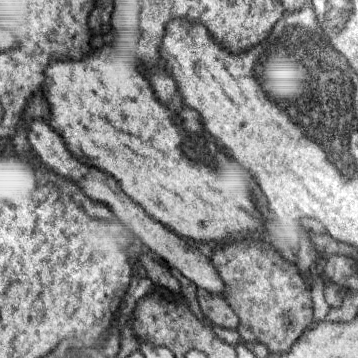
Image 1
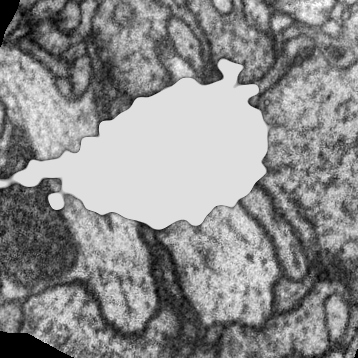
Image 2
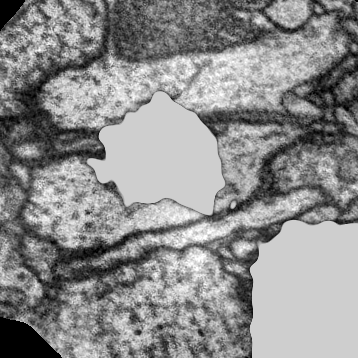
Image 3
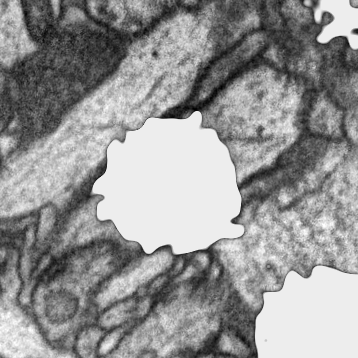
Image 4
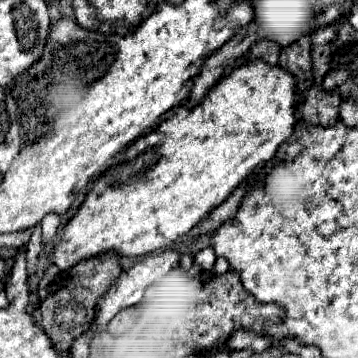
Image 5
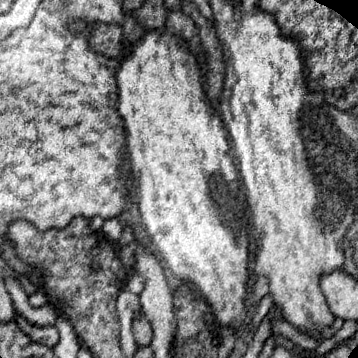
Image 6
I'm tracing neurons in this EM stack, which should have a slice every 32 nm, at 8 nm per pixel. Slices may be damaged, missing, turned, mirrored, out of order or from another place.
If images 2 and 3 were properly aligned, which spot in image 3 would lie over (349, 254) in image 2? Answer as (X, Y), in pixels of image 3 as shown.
(63, 324)

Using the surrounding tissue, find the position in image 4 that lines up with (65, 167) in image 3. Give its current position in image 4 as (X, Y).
(240, 82)

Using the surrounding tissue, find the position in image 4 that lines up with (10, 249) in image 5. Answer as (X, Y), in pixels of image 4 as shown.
(5, 236)

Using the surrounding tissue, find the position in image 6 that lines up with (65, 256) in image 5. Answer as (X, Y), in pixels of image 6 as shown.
(226, 307)

